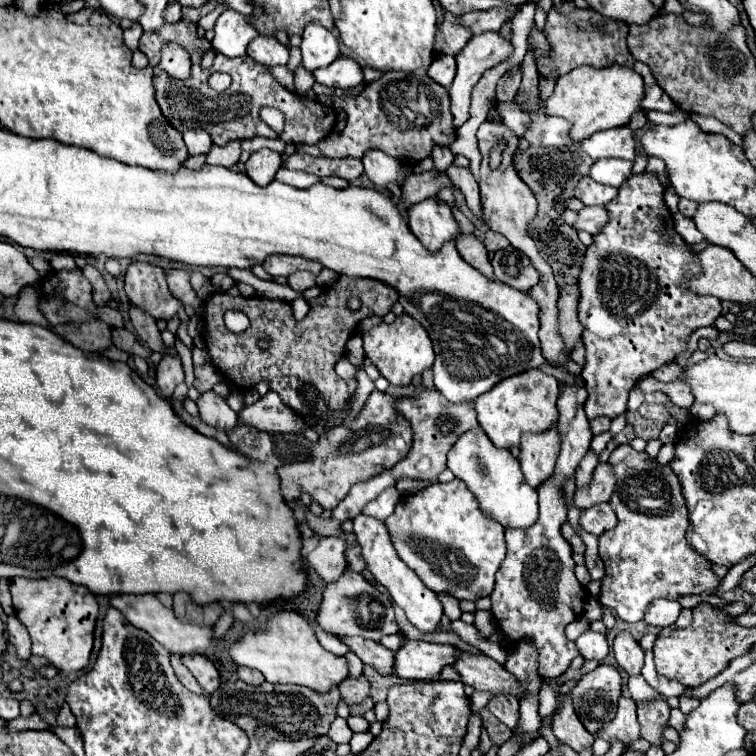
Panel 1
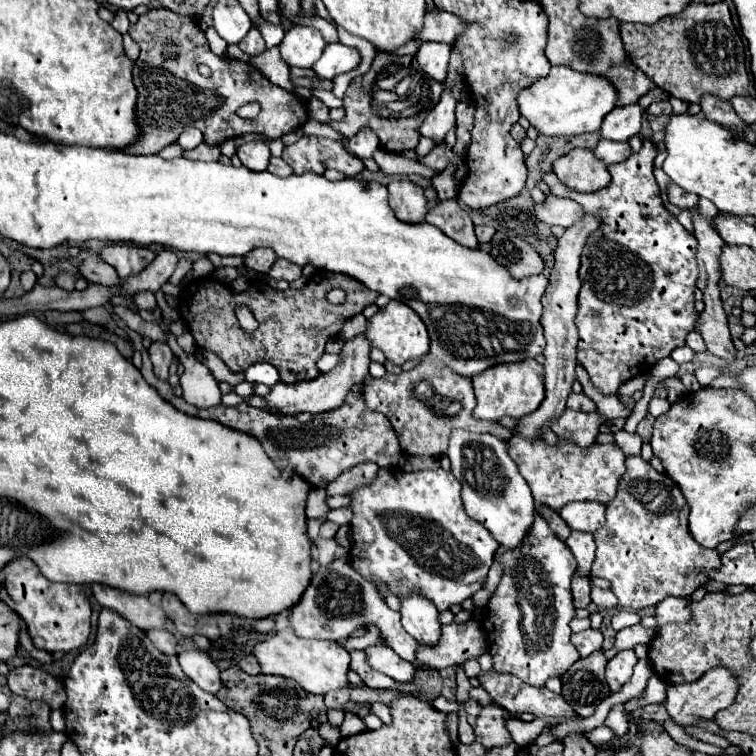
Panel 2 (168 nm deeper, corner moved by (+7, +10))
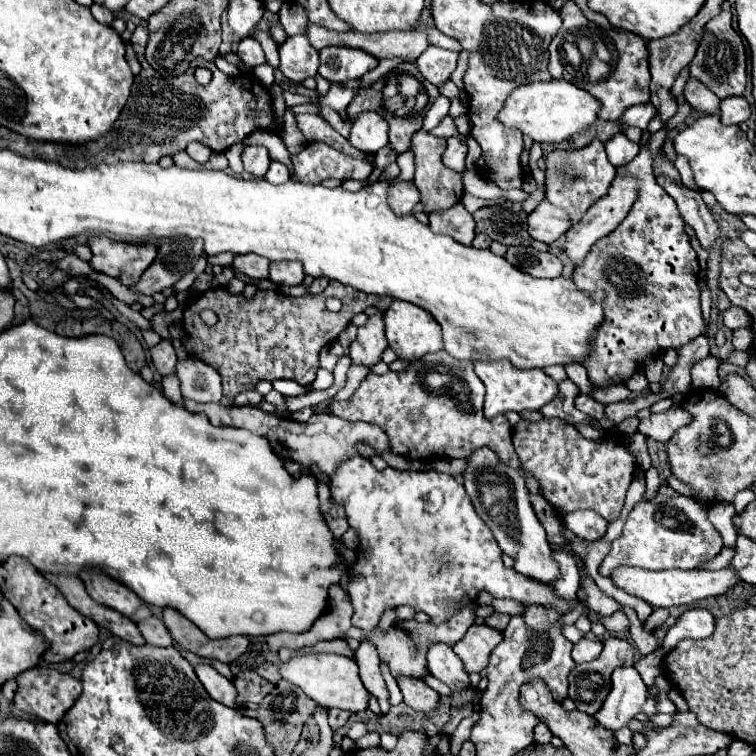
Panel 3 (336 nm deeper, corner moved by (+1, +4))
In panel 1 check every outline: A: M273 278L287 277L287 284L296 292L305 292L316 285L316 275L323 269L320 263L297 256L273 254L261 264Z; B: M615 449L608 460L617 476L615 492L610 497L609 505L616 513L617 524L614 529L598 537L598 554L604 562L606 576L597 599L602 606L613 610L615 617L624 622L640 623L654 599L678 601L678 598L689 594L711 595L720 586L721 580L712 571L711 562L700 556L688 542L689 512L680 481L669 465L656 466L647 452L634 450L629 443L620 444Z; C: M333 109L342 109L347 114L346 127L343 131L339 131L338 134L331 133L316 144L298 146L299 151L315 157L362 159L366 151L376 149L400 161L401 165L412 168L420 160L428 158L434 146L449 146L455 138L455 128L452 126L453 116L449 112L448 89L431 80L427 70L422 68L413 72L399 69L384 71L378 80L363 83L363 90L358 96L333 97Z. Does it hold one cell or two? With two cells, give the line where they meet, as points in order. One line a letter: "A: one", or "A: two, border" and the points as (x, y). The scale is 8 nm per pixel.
A: two, border (315, 275), (309, 270), (296, 270), (286, 276)
B: one
C: one

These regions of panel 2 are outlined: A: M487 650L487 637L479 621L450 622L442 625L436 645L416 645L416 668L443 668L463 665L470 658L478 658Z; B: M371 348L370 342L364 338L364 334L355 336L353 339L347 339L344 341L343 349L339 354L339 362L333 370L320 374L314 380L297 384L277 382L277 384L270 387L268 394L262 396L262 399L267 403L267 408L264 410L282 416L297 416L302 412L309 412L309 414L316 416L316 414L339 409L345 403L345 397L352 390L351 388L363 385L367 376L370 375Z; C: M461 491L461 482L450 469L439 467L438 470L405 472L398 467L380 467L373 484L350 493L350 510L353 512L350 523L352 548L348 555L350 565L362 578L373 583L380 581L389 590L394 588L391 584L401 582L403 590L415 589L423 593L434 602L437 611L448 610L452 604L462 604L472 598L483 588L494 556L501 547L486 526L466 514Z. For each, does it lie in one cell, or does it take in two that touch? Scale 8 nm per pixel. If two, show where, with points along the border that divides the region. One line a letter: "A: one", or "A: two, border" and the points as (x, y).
A: one
B: one
C: one

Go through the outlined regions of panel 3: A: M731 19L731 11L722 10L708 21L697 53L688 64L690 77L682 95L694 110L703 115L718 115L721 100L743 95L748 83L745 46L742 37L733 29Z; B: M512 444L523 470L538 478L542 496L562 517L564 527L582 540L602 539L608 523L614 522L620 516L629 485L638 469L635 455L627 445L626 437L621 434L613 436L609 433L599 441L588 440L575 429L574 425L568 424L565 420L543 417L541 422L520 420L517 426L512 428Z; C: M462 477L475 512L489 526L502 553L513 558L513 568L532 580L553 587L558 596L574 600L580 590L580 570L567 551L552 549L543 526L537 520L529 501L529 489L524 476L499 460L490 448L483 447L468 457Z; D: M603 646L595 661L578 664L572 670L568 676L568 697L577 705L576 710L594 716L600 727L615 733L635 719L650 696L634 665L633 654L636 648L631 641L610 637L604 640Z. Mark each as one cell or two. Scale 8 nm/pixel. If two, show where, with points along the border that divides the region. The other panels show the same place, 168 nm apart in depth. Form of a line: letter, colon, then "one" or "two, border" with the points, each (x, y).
A: two, border (690, 77), (703, 83), (721, 99)
B: two, border (562, 517), (565, 513), (576, 509), (592, 509), (608, 522)
C: two, border (554, 549), (552, 556), (558, 564), (560, 575), (549, 584)
D: two, border (634, 666), (619, 666), (611, 674), (608, 694), (594, 715)

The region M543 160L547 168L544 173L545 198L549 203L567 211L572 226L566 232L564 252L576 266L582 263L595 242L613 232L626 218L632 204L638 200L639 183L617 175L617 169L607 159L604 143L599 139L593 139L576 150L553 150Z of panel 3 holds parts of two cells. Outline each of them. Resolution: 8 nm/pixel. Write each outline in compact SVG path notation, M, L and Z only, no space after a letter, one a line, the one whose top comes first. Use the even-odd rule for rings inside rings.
M599 139L574 149L556 149L547 154L545 158L545 195L549 203L567 211L572 226L583 219L587 210L602 196L607 194L613 179L616 178L617 169L605 153L604 143Z
M616 175L613 179L611 186L600 200L597 200L593 206L587 210L583 219L578 221L578 224L571 226L566 232L567 242L565 244L564 252L573 262L573 265L579 265L582 263L583 258L590 252L591 246L602 239L603 236L607 236L610 232L613 232L617 228L624 218L626 218L627 213L632 208L632 204L638 200L639 195L639 183L636 183L634 179L629 177L621 177Z

